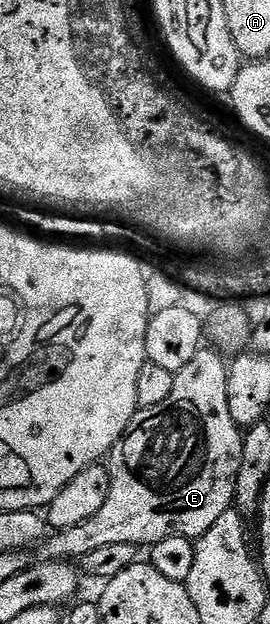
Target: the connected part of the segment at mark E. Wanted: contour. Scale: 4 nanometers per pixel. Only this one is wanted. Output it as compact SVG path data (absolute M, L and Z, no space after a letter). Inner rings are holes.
M202 347L186 367L175 374L174 391L170 399L162 403L137 408L132 421L126 427L124 436L110 454L107 462L110 479L110 495L102 511L74 527L49 536L46 541L47 553L56 559L72 559L72 549L80 549L80 559L87 558L84 549L92 545L107 546L104 541L130 543L137 547L151 547L167 537L200 538L218 519L233 508L236 500L238 467L242 467L242 443L244 433L236 425L227 398L227 377L229 362L223 353L212 347Z

